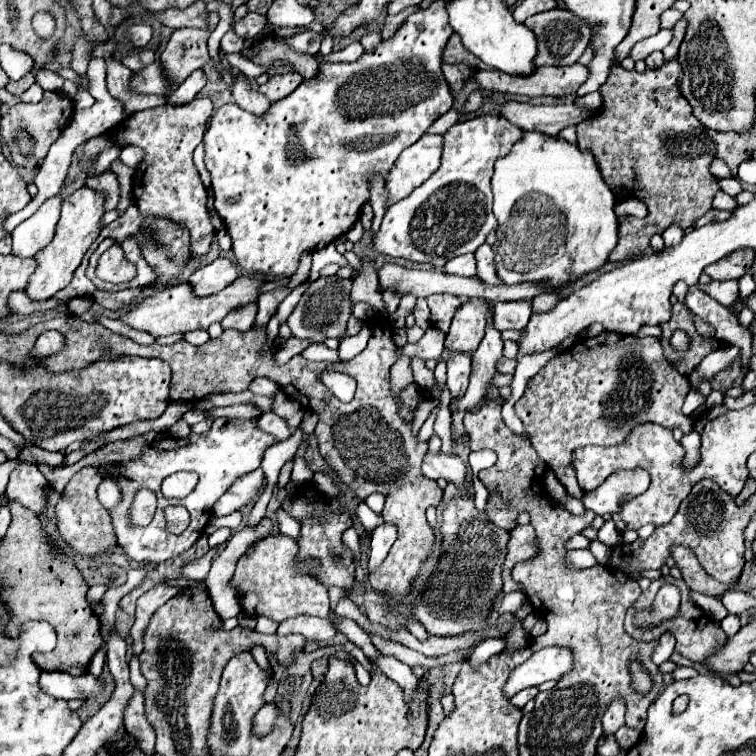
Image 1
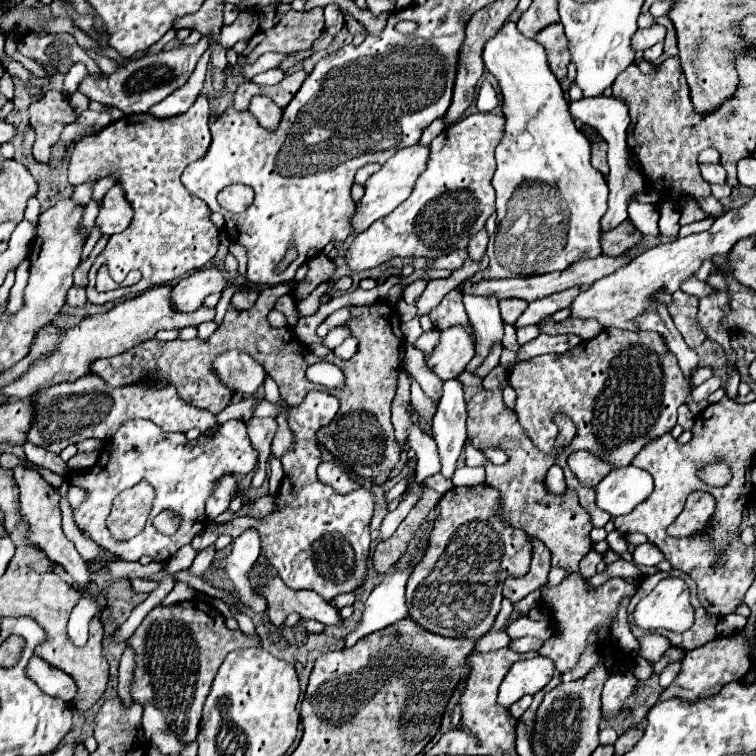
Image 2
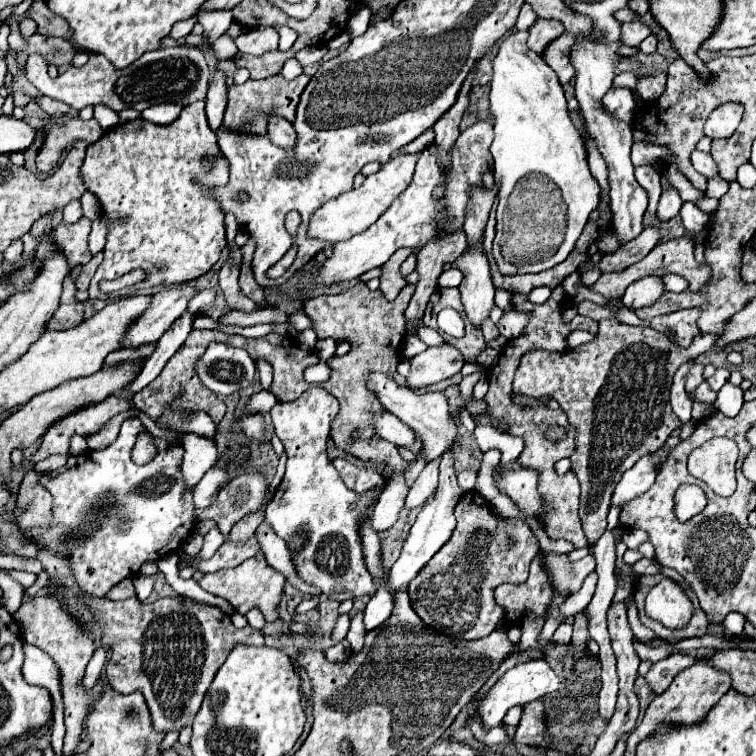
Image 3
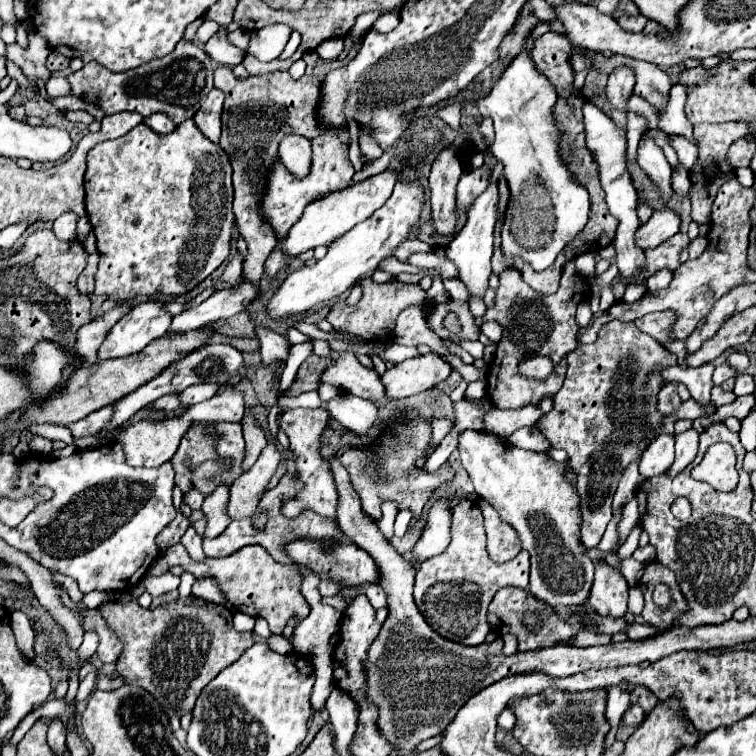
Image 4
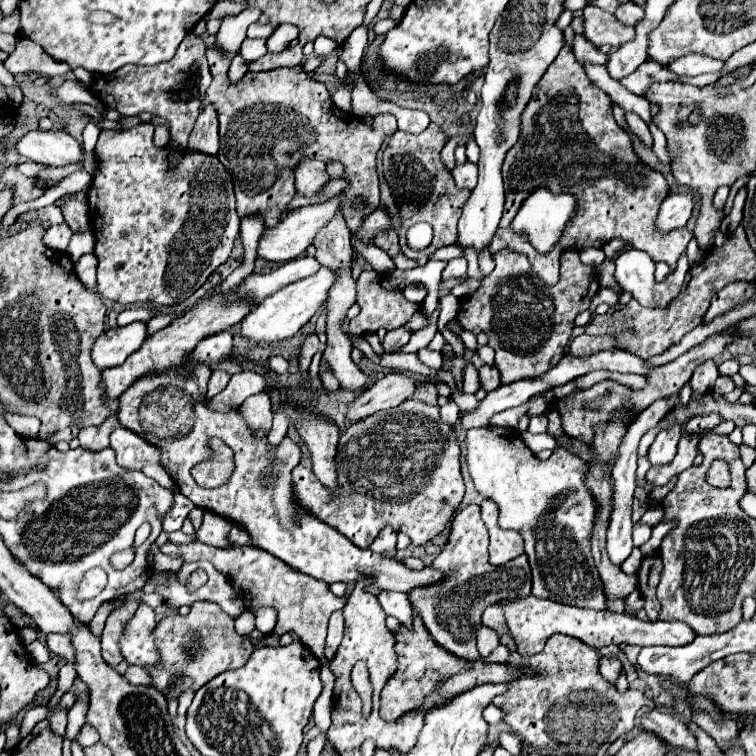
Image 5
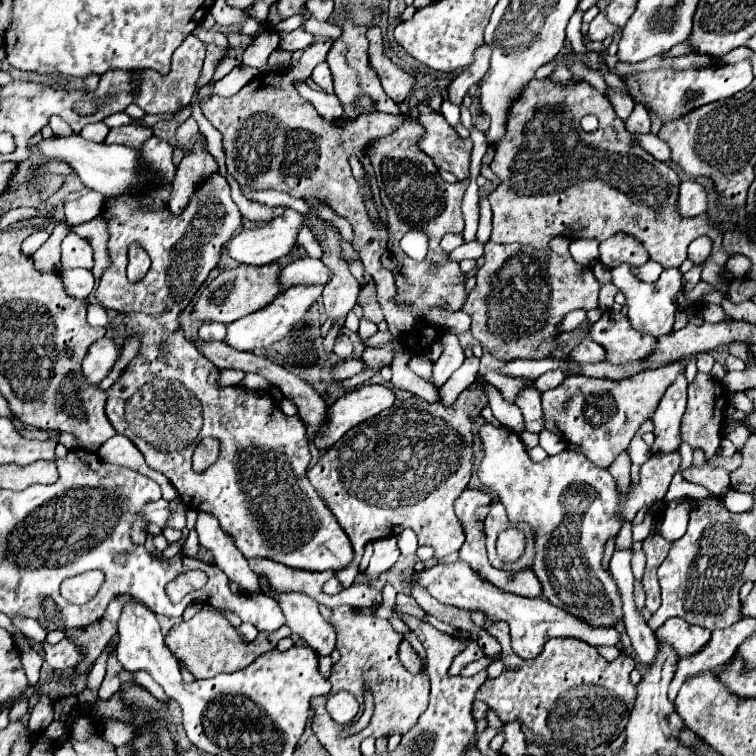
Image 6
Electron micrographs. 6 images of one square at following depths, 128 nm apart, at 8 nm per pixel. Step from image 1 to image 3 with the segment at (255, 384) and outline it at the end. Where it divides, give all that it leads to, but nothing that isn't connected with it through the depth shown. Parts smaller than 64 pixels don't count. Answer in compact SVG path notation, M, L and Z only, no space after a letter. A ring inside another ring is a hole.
M214 342L196 364L196 372L214 394L228 396L252 386L256 362L242 348Z

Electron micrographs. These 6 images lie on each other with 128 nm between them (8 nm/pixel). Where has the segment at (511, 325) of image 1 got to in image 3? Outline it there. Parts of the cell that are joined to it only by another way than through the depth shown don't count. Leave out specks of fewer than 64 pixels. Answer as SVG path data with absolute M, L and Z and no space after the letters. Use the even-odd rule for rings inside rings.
M546 286L538 287L529 293L529 300L534 304L543 304L550 298L552 289ZM496 290L496 306L502 308L504 312L512 312L514 310L512 292L508 292L508 290Z

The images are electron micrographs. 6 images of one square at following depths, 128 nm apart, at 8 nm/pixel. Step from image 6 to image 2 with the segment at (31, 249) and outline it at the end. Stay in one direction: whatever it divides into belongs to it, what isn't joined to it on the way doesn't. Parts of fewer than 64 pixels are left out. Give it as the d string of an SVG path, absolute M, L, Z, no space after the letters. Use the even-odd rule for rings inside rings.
M94 180L94 182L86 182L86 184L76 186L76 188L74 188L74 196L72 196L74 202L86 206L86 202L92 198L92 188L94 188L94 184L96 184L96 180Z

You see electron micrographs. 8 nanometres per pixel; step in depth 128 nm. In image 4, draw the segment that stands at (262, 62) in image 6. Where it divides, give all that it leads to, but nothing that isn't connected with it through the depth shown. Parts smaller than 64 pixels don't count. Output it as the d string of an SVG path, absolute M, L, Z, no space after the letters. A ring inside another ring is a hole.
M234 28L234 30L230 30L228 32L228 40L234 44L234 46L238 46L238 48L242 48L242 50L246 50L246 44L248 44L248 32L244 32L244 28Z

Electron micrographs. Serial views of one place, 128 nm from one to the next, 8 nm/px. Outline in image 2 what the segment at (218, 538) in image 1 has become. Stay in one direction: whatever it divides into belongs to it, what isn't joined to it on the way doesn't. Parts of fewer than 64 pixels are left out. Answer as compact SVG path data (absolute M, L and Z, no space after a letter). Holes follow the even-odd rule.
M214 544L212 546L208 546L208 548L204 548L202 552L198 552L198 556L194 558L194 564L192 564L192 568L190 568L190 574L202 574L210 564L212 564L212 560L214 560Z

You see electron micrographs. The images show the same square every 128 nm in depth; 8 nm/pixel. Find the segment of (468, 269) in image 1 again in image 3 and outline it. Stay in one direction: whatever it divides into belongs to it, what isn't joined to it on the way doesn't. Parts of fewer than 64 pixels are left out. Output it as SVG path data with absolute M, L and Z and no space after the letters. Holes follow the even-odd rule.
M456 232L456 236L444 236L444 240L436 240L436 244L426 244L418 252L416 272L420 276L416 290L406 308L406 320L414 320L420 324L420 316L426 310L428 298L438 286L438 276L444 272L444 264L454 264L454 260L466 250L464 232Z

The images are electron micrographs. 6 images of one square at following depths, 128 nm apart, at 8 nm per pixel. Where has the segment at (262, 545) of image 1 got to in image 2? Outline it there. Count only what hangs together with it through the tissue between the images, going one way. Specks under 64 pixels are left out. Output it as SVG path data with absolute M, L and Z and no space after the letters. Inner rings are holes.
M278 574L262 578L262 582L256 586L256 594L266 598L268 616L276 626L280 626L290 614L314 618L326 626L338 626L344 622L338 610L320 594L312 590L292 590Z

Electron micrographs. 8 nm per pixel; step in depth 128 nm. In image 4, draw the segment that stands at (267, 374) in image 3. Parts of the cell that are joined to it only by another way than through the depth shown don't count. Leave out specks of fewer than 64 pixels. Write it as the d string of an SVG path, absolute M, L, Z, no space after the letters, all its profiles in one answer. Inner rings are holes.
M220 66L214 72L214 86L222 88L226 94L224 114L222 114L222 138L220 146L230 158L234 170L234 216L240 228L240 236L244 236L248 244L248 256L244 260L244 280L252 284L260 284L262 266L268 258L268 252L276 246L276 236L264 220L258 216L260 192L264 192L264 174L268 172L272 160L278 156L280 136L294 132L306 138L318 136L318 124L314 116L314 108L320 96L320 80L304 74L294 80L288 72L250 76L246 80L238 80L230 68ZM254 320L254 332L256 332L256 338L262 344L260 358L262 358L264 366L270 366L274 362L280 362L280 360L288 358L288 340L282 334L272 332L266 326L258 326L256 320Z

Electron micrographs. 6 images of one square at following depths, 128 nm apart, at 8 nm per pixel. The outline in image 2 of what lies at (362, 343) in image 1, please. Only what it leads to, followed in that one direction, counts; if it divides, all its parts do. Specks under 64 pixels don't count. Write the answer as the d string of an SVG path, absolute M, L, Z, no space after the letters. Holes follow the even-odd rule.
M346 338L338 348L334 348L334 354L338 356L338 358L350 358L350 356L354 356L358 352L358 338Z

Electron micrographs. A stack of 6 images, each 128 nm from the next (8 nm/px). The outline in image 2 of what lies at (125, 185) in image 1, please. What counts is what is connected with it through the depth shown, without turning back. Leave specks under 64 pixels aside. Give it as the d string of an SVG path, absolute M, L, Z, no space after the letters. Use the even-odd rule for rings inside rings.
M120 184L110 188L104 196L104 208L100 210L100 216L96 218L96 224L100 226L100 232L106 236L118 234L128 228L130 220L134 216L134 210L130 208L124 190Z

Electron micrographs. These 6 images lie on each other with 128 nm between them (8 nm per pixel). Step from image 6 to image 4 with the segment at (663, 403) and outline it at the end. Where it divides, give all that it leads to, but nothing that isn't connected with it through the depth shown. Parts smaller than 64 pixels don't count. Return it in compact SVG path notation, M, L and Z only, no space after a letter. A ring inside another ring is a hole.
M660 434L642 452L640 468L638 468L642 480L664 474L672 466L672 462L674 462L674 436Z

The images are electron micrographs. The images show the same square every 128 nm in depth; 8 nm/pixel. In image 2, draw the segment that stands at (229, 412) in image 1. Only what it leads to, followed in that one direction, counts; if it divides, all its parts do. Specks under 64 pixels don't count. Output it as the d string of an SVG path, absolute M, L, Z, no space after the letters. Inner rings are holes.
M258 400L258 404L254 406L254 414L256 416L272 416L272 418L276 418L280 414L280 406L270 404L268 400Z

